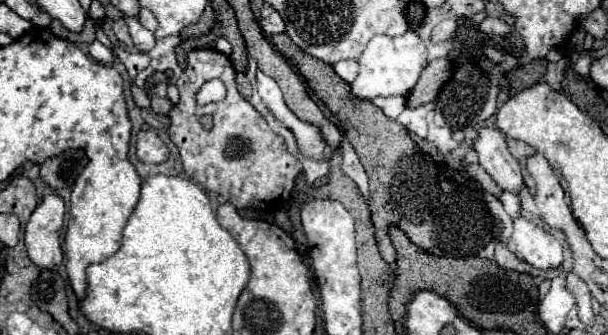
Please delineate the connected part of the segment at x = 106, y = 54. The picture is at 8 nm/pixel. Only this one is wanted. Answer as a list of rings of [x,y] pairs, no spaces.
[[[94,41],[94,43],[90,43],[90,49],[88,49],[88,53],[90,53],[90,57],[92,57],[92,59],[96,59],[98,63],[104,63],[104,65],[108,65],[108,63],[112,63],[112,61],[114,61],[114,55],[112,55],[112,51],[110,51],[106,45],[102,45],[100,41]]]

